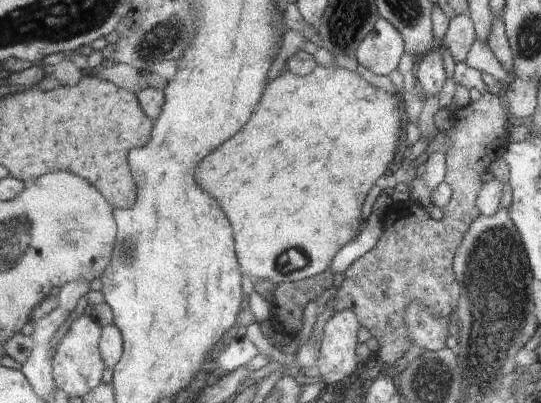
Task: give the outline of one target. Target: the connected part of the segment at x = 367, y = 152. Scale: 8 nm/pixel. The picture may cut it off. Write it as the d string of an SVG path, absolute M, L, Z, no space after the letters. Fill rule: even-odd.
M316 66L309 76L299 76L286 69L269 84L267 98L263 100L263 106L259 108L259 112L251 118L247 128L243 128L243 132L239 132L235 138L227 140L227 144L223 144L223 148L215 150L203 162L203 166L197 168L197 182L207 192L211 192L211 196L219 198L219 204L223 206L229 220L233 222L235 238L237 238L237 256L241 258L243 274L278 285L308 279L329 267L333 256L357 234L359 210L361 210L361 204L365 200L365 194L375 184L377 178L382 182L385 170L389 168L389 164L393 160L397 144L399 144L399 134L401 134L401 111L402 99L400 94L375 88L375 84L369 84L361 75L356 72L349 72L349 70L341 67Z

